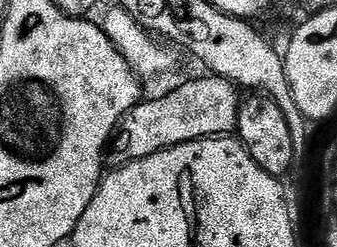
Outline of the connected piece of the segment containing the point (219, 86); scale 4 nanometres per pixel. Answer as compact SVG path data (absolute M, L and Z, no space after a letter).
M214 76L195 78L172 88L160 98L141 100L123 117L123 121L107 141L105 162L108 167L136 162L181 144L196 142L202 138L231 136L240 129L240 91L235 83Z

